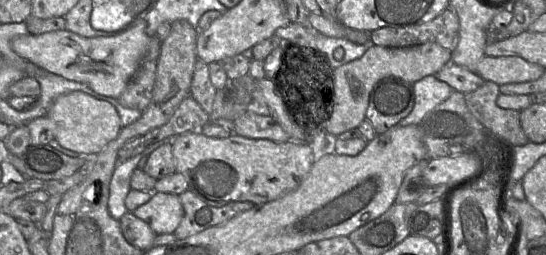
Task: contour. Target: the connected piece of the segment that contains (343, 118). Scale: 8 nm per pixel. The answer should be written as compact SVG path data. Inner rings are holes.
M435 42L399 48L372 44L362 57L334 69L334 92L330 115L322 123L321 128L333 136L358 128L366 119L370 94L379 80L385 77L396 77L413 84L428 75L436 75L451 61L451 54L451 51Z

